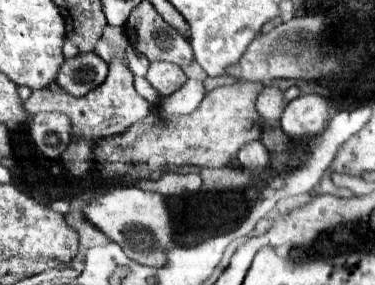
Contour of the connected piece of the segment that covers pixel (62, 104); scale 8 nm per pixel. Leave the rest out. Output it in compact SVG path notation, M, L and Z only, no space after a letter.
M120 54L110 64L110 72L108 72L108 78L104 80L104 84L100 84L96 90L88 92L86 96L76 98L72 94L66 94L64 90L52 92L52 90L44 88L44 90L34 90L30 94L30 98L24 102L24 108L30 114L38 114L38 112L60 112L60 114L66 114L70 118L70 124L72 124L72 138L98 140L98 138L106 138L106 136L114 136L114 134L126 132L132 124L136 124L138 120L146 118L154 106L148 100L144 100L134 90L132 72L126 68L124 56Z

